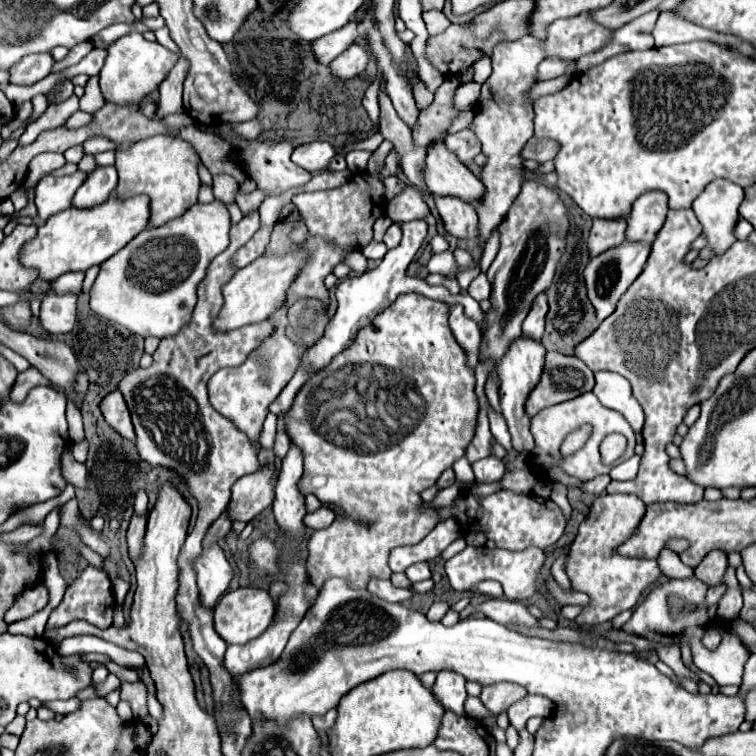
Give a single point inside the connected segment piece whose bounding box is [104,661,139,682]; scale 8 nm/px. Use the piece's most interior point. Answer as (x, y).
(124, 674)

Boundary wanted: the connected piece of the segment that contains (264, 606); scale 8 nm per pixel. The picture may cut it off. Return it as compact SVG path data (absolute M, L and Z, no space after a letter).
M237 588L233 592L227 592L213 610L215 630L219 632L219 636L223 636L227 644L245 644L257 638L269 628L273 616L275 616L275 604L269 592L263 588Z

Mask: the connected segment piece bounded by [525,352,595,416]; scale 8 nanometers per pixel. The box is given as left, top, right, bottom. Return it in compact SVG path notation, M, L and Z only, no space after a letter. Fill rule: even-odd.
M547 352L545 366L539 384L527 398L525 412L535 416L539 410L571 400L593 388L593 372L575 356L563 356L559 352Z

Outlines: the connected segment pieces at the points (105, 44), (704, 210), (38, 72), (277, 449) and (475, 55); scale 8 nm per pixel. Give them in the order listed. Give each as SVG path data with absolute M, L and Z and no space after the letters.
M138 21L134 25L118 23L101 30L98 34L92 37L90 41L94 47L107 49L113 42L115 42L115 40L133 30L143 34L148 31L148 28L142 21Z
M713 180L693 202L693 212L697 214L703 234L709 238L709 246L715 250L715 254L723 254L733 242L733 226L739 220L739 204L743 202L743 188L739 184L733 184L731 180Z
M31 54L25 56L23 60L19 60L19 64L15 64L15 68L9 70L9 84L17 84L17 86L31 86L39 80L43 80L53 66L53 58L51 54Z
M279 414L279 420L277 420L277 438L275 438L275 446L273 446L273 452L275 452L275 458L277 460L283 460L283 456L289 450L289 444L291 444L289 438L287 438L287 434L283 432L283 428L285 428L283 414Z
M451 24L445 34L427 40L425 58L449 78L457 76L463 68L473 66L477 60L491 56L499 42L499 36L491 36L491 40L475 40L475 36L471 36L471 24Z

